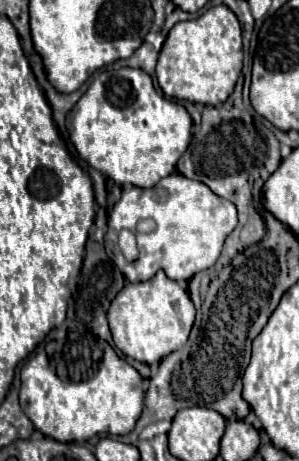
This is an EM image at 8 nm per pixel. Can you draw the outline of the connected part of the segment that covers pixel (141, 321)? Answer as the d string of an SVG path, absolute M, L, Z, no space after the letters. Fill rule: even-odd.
M157 272L151 280L127 284L113 298L107 310L107 320L113 342L125 356L145 364L155 364L187 342L191 326L195 322L195 306L187 290L169 280L165 272Z

